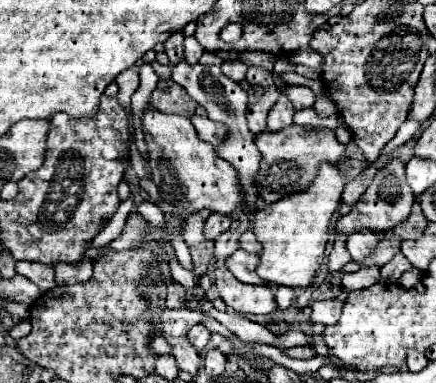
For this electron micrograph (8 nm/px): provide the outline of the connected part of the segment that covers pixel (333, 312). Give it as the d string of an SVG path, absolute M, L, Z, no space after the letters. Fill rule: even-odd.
M322 300L322 302L314 302L312 304L312 316L310 322L312 324L334 324L340 318L340 310L342 310L342 302L338 300Z

